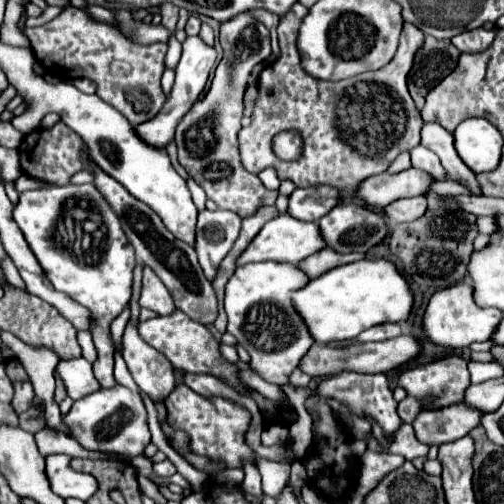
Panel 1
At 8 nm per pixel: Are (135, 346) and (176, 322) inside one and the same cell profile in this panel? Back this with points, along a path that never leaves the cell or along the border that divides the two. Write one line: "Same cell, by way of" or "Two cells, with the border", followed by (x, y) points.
Two cells, with the border (137, 326), (141, 339), (157, 349), (159, 353), (162, 353), (174, 368)

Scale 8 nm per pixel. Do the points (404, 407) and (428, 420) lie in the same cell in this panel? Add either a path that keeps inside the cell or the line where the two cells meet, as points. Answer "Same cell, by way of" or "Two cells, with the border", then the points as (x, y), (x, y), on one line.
Two cells, with the border (412, 424), (413, 421), (415, 421), (415, 419), (419, 416), (419, 413), (428, 408)

